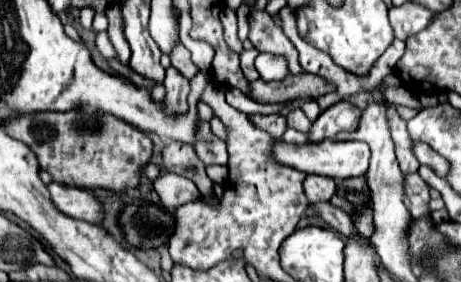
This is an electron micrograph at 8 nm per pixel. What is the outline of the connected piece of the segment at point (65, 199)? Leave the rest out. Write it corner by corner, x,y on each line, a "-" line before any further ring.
50,183
48,191
52,195
54,205
68,217
84,219
90,223
100,223
104,219
102,203
86,189
76,189
60,183

